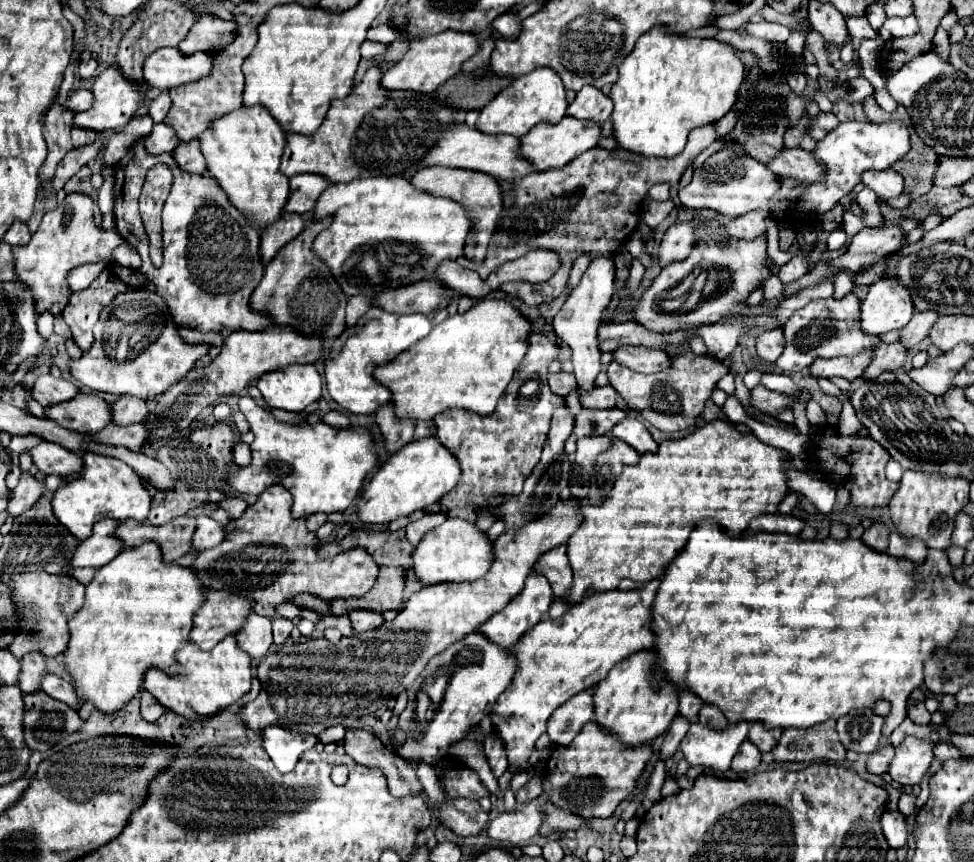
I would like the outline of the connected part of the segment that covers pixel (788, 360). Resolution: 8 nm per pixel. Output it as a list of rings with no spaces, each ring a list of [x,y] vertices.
[[[848,294],[844,300],[812,300],[800,308],[784,326],[786,348],[778,356],[776,366],[784,372],[798,372],[810,368],[818,358],[836,358],[850,356],[864,350],[870,350],[878,344],[876,336],[868,336],[860,330],[860,300],[854,294]]]

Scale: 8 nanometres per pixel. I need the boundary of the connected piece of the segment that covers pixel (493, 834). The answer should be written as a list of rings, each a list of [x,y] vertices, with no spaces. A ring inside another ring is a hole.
[[[542,794],[540,798],[522,804],[522,810],[504,812],[490,820],[486,834],[496,842],[510,842],[514,846],[526,846],[530,844],[532,836],[538,834],[540,822],[544,814],[540,812],[542,802],[548,802],[548,794]]]

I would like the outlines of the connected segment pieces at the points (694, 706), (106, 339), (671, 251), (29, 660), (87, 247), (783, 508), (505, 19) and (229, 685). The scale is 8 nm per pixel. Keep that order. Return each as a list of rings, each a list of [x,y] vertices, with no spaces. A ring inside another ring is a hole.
[[[680,694],[680,704],[678,704],[678,714],[686,718],[688,722],[698,722],[702,702],[698,698],[692,698],[692,694]]]
[[[146,288],[118,294],[100,314],[94,326],[94,344],[88,352],[82,352],[80,360],[70,360],[70,374],[88,386],[92,392],[108,392],[116,396],[136,396],[152,400],[166,392],[172,384],[180,382],[194,362],[208,354],[206,344],[186,344],[170,320],[164,300]],[[112,356],[122,356],[116,360]]]
[[[696,220],[672,224],[660,242],[660,250],[658,250],[660,268],[688,258],[694,244],[696,244]]]
[[[28,652],[22,656],[22,668],[18,676],[18,686],[22,692],[36,692],[40,688],[40,678],[46,674],[46,660],[40,652]]]
[[[68,194],[64,204],[46,212],[38,230],[32,234],[32,240],[26,246],[12,248],[16,282],[26,286],[34,300],[34,312],[40,316],[50,312],[58,316],[72,294],[66,276],[70,270],[90,264],[90,262],[108,262],[112,250],[122,242],[120,234],[114,230],[100,230],[94,224],[94,202],[84,194]]]
[[[792,493],[789,494],[778,506],[778,513],[790,514],[796,508],[798,502],[804,498],[801,494]]]
[[[510,12],[502,14],[500,18],[496,18],[496,20],[494,20],[490,26],[492,26],[494,30],[498,30],[502,36],[510,36],[510,34],[520,32],[520,24],[516,22],[514,14],[510,14]]]
[[[222,638],[214,650],[202,652],[198,646],[186,644],[176,652],[176,662],[182,666],[182,674],[168,676],[162,670],[148,670],[144,676],[144,688],[170,712],[192,720],[194,716],[214,716],[230,704],[238,702],[252,686],[250,656],[236,646],[236,638]]]

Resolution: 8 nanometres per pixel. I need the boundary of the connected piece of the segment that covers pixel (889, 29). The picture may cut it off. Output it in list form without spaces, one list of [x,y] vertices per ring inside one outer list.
[[[910,14],[906,18],[888,18],[882,28],[880,28],[880,36],[884,40],[888,38],[896,38],[896,36],[912,36],[916,34],[916,18]]]

